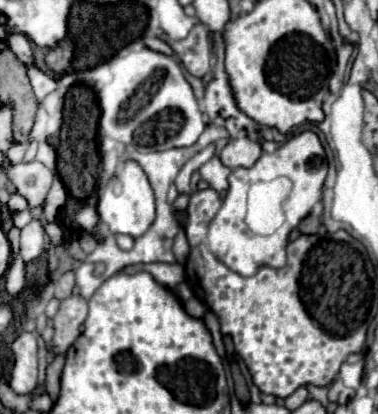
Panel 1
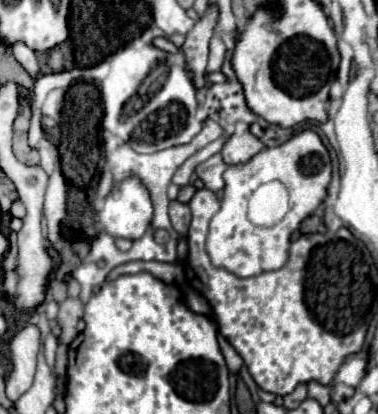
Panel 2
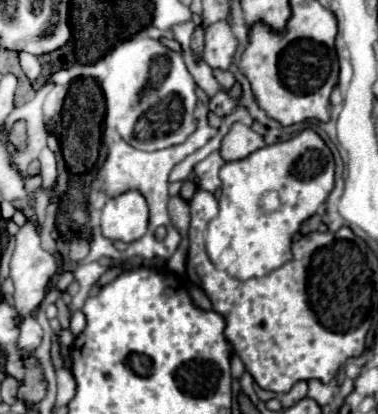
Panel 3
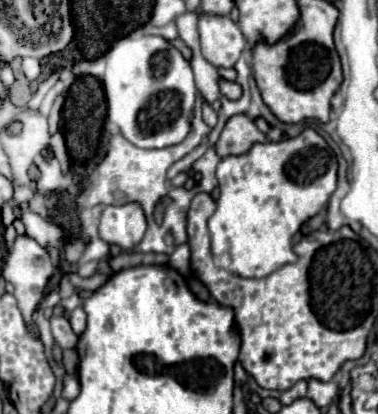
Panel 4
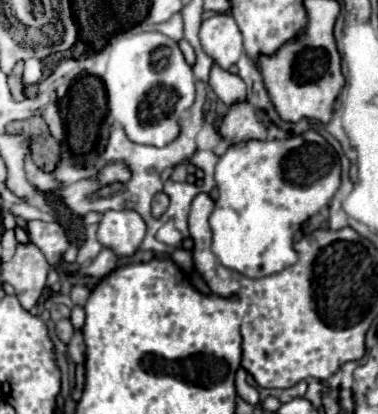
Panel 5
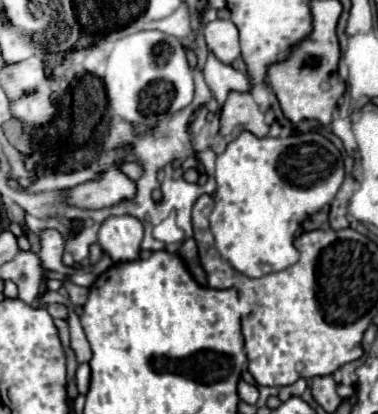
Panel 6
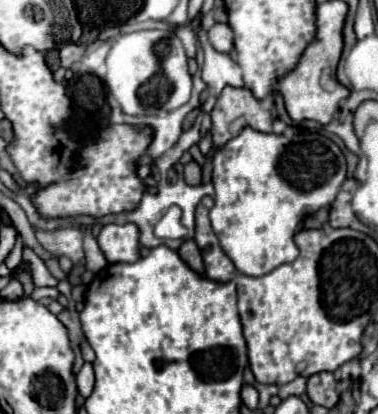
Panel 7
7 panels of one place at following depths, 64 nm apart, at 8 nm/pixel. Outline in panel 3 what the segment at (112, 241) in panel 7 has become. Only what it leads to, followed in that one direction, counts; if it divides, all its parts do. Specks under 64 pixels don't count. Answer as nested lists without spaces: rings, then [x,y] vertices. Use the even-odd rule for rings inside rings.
[[[132,190],[118,196],[118,198],[108,200],[106,206],[102,208],[100,228],[108,240],[122,240],[126,244],[140,240],[148,230],[148,204],[146,204],[146,200],[138,192],[132,192]]]

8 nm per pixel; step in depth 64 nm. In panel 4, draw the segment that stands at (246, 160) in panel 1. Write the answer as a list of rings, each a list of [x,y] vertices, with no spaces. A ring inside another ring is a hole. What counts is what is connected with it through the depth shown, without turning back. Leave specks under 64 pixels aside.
[[[234,114],[226,122],[214,150],[224,158],[230,154],[244,154],[256,142],[266,142],[266,136],[256,128],[254,120],[248,114]]]

